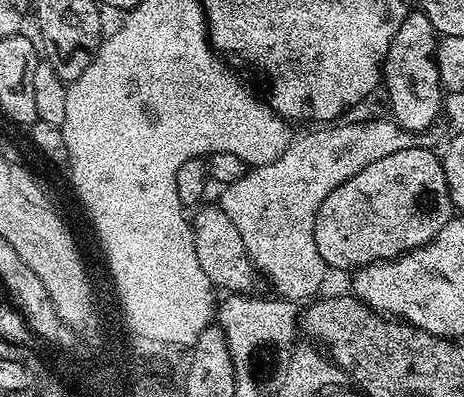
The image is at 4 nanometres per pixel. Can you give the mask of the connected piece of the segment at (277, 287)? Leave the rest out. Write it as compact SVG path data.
M392 118L386 120L360 120L357 124L336 122L331 126L320 126L317 132L308 132L305 136L297 135L288 149L274 162L257 164L238 182L227 185L218 200L218 206L234 222L238 234L242 234L242 246L246 246L246 254L252 260L257 273L272 283L271 290L277 297L297 302L308 302L321 291L324 284L326 265L322 254L318 254L318 246L314 246L314 226L318 210L322 202L334 189L342 186L358 170L366 170L370 162L378 162L378 158L386 158L389 154L398 154L398 150L406 150L419 145L432 148L435 145L435 131L408 132L400 127Z

